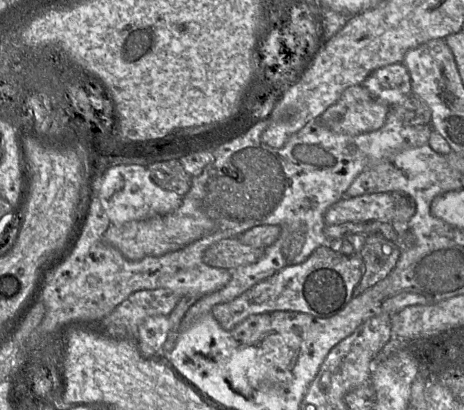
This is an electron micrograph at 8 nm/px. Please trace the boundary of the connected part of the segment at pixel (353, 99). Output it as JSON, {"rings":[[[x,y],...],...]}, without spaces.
{"rings":[[[362,84],[354,85],[346,88],[338,101],[322,113],[320,119],[333,132],[358,135],[379,129],[390,108]]]}

